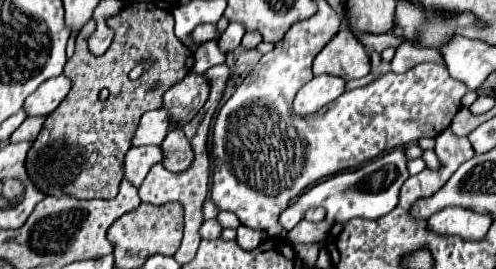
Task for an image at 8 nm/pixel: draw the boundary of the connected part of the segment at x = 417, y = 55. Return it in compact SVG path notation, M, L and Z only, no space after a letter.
M404 42L396 48L396 56L392 60L392 72L396 74L402 74L406 72L408 68L412 68L414 64L420 64L420 62L444 62L440 54L436 54L434 50L430 48L422 48L414 42Z

